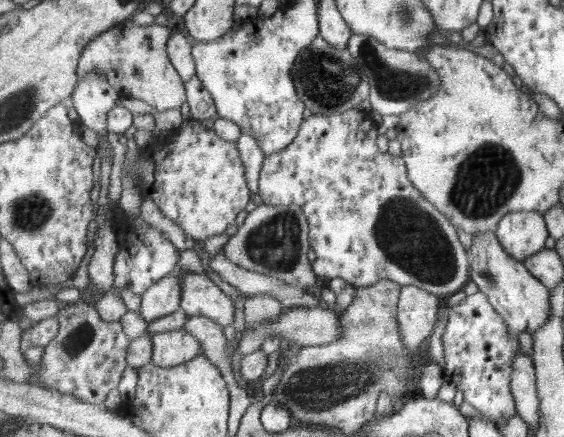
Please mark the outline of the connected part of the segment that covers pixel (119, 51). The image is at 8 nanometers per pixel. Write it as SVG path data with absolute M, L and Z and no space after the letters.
M128 20L89 43L79 62L79 75L86 78L93 70L99 70L122 97L143 100L160 112L180 108L187 102L187 87L186 81L172 64L167 49L173 34L166 24L160 22L142 26Z

